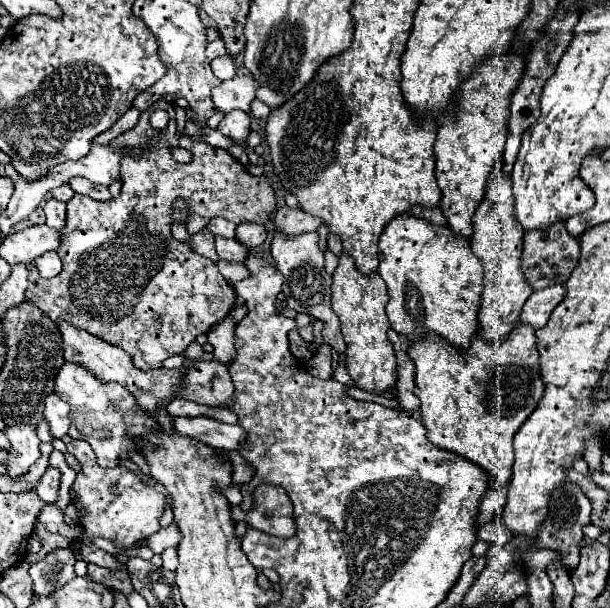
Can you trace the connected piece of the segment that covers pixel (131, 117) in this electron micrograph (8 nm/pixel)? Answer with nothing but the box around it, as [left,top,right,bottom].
[95,107,141,143]

